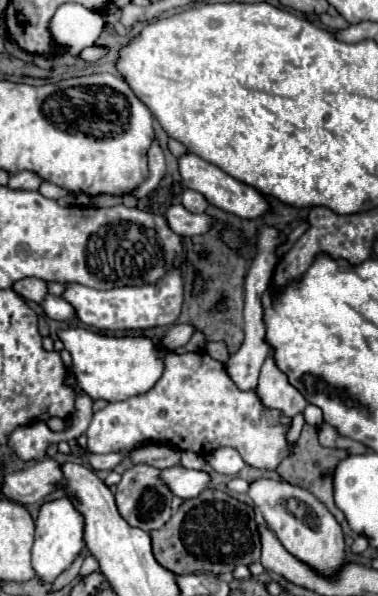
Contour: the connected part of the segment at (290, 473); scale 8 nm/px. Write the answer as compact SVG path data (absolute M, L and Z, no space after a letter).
M305 425L303 431L301 431L301 437L299 441L293 445L293 449L289 451L289 455L279 463L277 467L277 473L281 479L285 479L287 483L293 483L297 487L303 487L307 489L309 493L313 493L317 499L321 499L321 503L325 503L325 507L331 511L331 515L341 523L343 527L343 533L349 535L349 537L355 537L355 533L349 529L347 521L345 521L345 515L335 507L333 503L333 471L337 467L337 463L341 459L347 457L347 451L341 451L341 449L327 449L327 447L321 447L319 441L317 441L317 429L311 427L311 425Z

